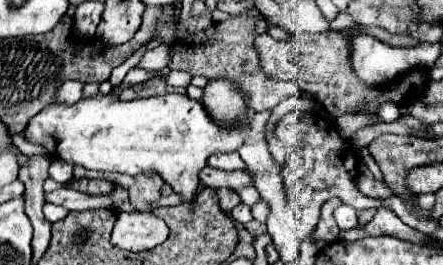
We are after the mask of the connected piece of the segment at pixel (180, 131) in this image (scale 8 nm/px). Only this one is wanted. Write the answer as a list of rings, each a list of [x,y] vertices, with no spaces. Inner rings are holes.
[[[97,94],[95,98],[81,98],[73,106],[51,104],[49,108],[41,110],[35,118],[31,118],[25,128],[25,136],[29,142],[43,146],[51,156],[57,156],[59,160],[65,160],[69,164],[81,164],[89,170],[99,172],[123,172],[129,176],[135,176],[139,172],[159,172],[159,176],[173,188],[175,194],[183,198],[183,202],[195,200],[199,184],[197,176],[205,168],[207,158],[215,152],[235,152],[249,136],[249,132],[249,122],[243,124],[243,128],[231,130],[217,126],[201,102],[183,94],[165,94],[131,102],[121,102],[115,94]]]

